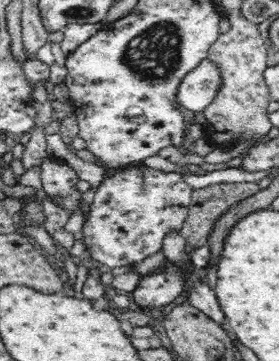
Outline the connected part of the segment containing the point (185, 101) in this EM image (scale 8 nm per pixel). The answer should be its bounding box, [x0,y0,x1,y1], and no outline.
[177,57,221,111]

